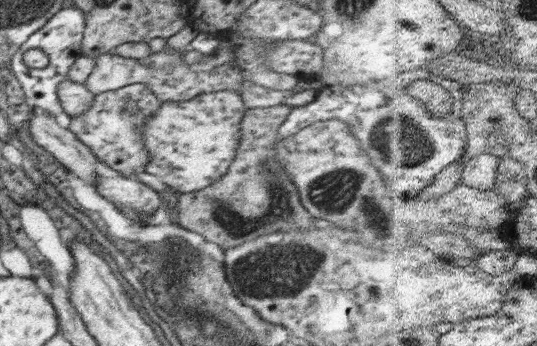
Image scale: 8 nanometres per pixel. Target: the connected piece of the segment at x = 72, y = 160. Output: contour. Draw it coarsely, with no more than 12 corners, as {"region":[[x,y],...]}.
{"region":[[30,110],[32,139],[96,187],[97,157],[54,114]]}

